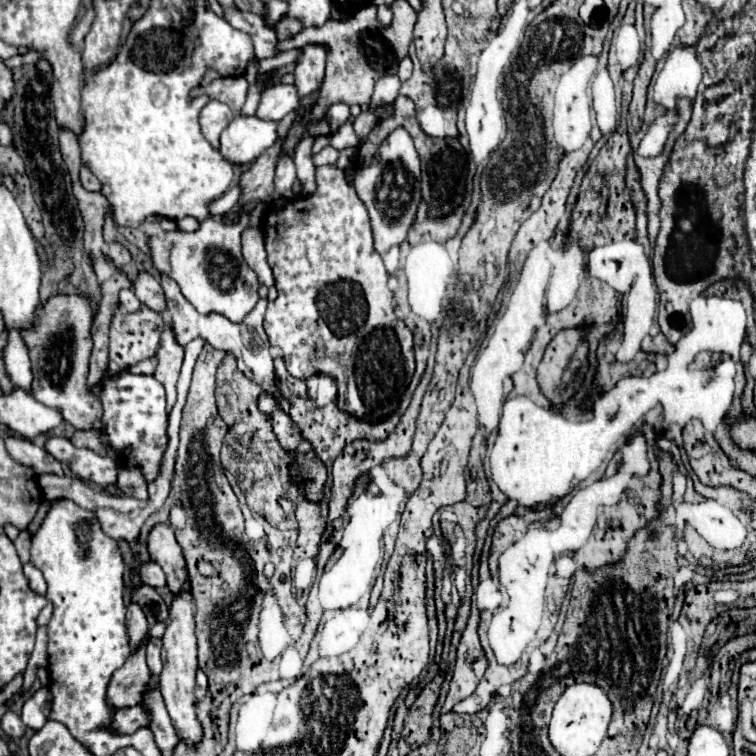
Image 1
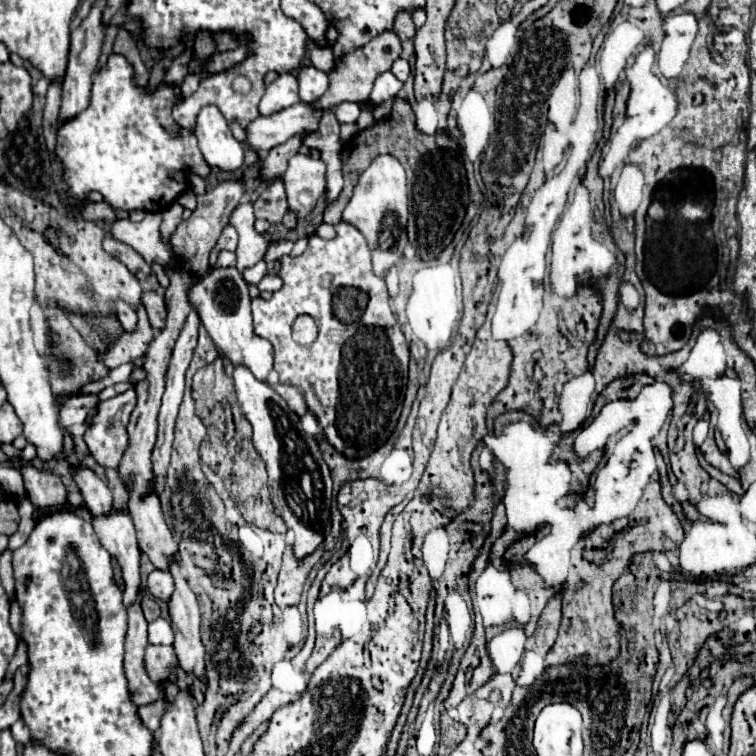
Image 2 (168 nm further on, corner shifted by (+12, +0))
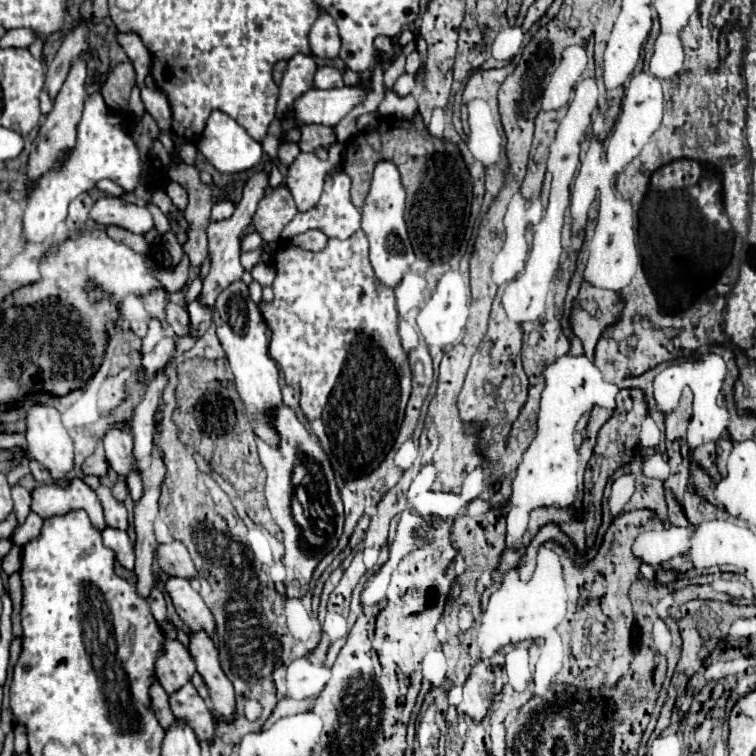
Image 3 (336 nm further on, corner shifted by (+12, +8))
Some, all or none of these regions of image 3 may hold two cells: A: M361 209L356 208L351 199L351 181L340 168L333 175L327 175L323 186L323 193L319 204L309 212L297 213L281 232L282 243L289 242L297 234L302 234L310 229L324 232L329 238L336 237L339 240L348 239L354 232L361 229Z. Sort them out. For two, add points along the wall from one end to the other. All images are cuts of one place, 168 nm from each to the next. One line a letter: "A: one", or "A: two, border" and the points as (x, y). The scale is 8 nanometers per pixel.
A: one

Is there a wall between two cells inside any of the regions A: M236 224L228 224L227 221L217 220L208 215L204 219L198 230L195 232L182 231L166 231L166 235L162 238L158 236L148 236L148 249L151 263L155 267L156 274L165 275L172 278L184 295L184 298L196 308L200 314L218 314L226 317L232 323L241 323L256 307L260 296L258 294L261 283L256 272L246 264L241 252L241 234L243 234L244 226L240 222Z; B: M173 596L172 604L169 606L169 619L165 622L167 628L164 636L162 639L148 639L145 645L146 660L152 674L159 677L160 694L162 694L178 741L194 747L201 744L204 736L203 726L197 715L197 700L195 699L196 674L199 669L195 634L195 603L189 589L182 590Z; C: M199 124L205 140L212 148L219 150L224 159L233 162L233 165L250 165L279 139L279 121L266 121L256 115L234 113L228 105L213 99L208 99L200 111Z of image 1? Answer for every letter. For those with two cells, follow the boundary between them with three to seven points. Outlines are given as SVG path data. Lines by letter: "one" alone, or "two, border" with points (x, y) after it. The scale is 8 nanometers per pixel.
A: one
B: two, border (161, 639), (160, 658), (162, 669), (159, 677)
C: two, border (235, 113), (228, 125), (220, 133), (219, 149)

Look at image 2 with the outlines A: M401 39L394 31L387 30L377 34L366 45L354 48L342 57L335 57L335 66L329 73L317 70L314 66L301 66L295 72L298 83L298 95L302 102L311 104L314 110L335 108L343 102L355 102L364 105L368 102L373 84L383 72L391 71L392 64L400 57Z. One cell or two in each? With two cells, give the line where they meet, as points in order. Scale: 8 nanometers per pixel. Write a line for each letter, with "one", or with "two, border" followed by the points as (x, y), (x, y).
A: two, border (327, 73), (328, 84), (326, 89), (309, 103)

